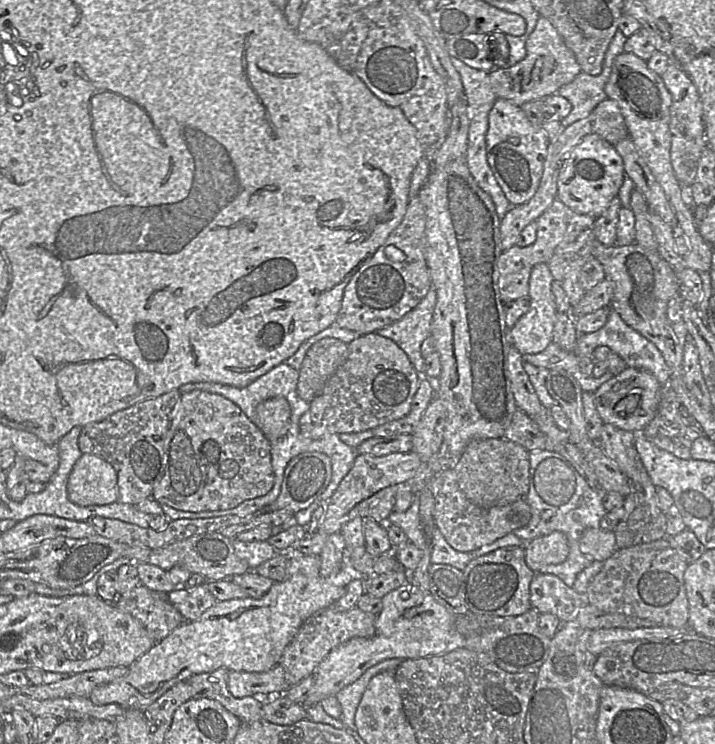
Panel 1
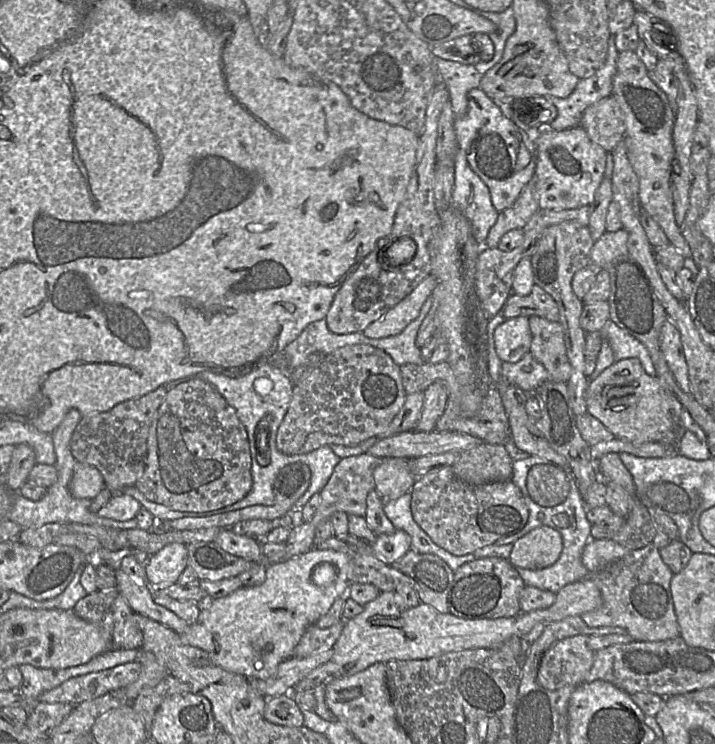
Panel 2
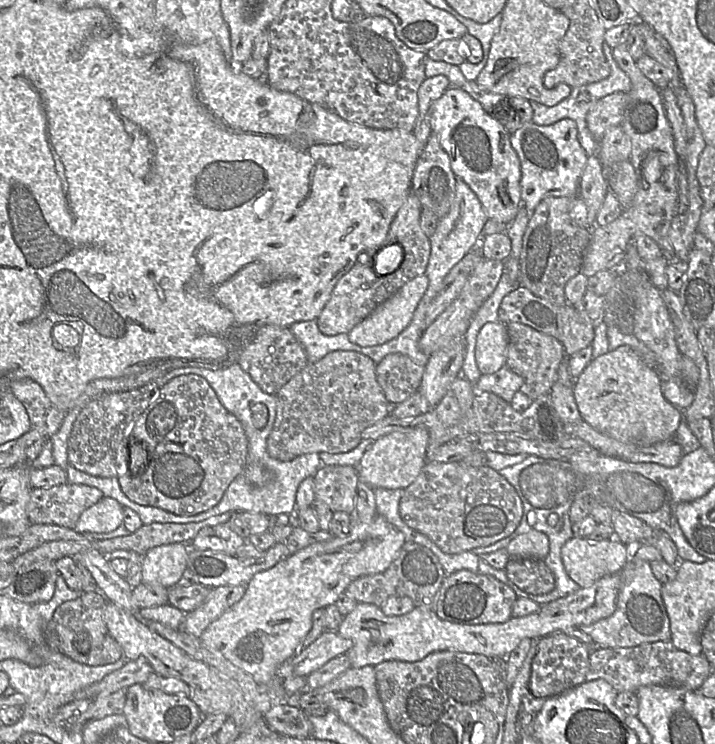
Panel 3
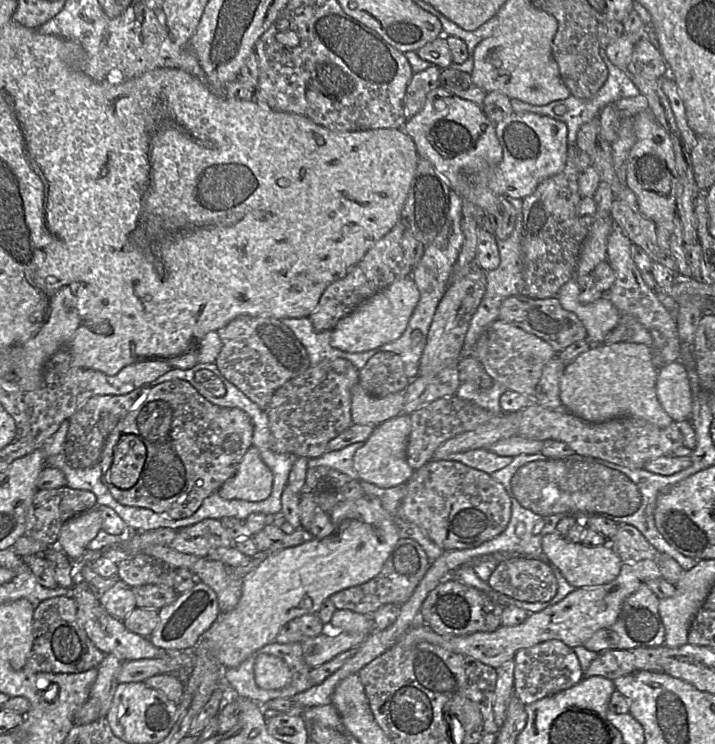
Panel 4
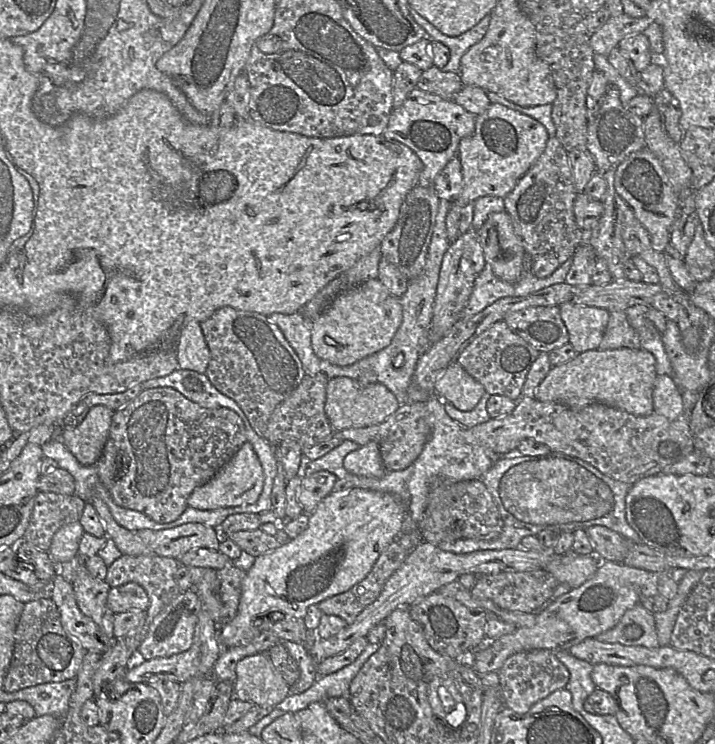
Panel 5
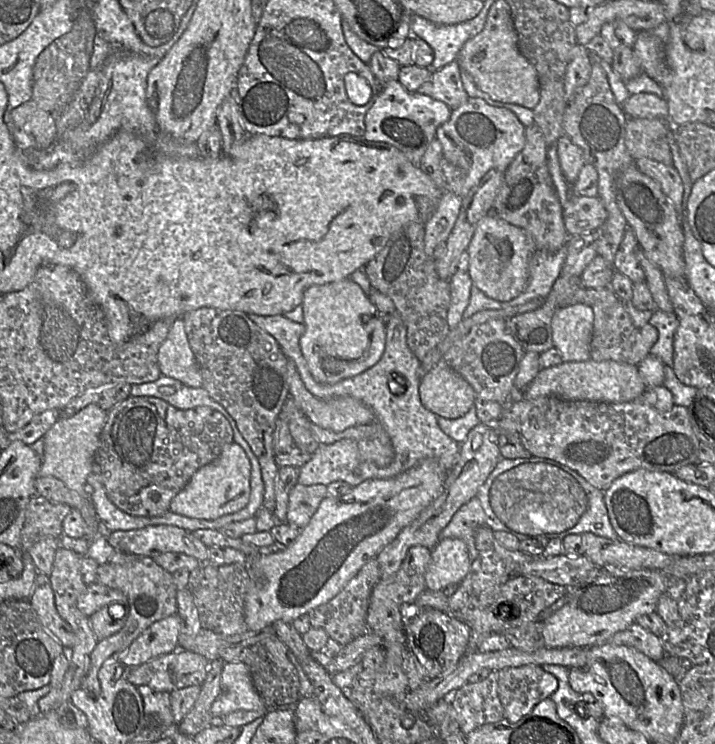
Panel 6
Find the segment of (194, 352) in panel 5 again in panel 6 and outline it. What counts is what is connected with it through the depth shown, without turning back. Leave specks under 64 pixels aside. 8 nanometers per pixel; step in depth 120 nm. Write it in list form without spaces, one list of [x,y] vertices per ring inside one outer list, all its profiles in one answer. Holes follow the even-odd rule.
[[[182,318],[172,320],[167,337],[158,351],[158,364],[162,376],[192,388],[203,387],[203,377],[189,345]]]

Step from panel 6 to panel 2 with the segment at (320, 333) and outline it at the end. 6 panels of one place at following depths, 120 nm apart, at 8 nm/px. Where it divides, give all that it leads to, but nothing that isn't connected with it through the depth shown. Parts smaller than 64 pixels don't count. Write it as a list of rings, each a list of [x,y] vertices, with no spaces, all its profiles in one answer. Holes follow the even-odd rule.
[[[430,273],[404,299],[389,309],[380,319],[369,324],[362,332],[368,338],[394,336],[419,315],[420,309],[436,286],[436,278]]]

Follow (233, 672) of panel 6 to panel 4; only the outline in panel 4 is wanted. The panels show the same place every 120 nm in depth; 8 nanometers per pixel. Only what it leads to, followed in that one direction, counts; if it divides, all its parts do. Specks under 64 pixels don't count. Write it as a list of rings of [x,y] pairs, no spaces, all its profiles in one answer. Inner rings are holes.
[[[260,654],[254,663],[254,679],[261,689],[279,690],[289,685],[291,672],[281,659]]]

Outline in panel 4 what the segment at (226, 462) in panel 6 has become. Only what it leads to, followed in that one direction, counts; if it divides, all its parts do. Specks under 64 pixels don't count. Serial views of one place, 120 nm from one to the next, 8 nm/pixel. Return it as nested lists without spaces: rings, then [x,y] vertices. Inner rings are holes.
[[[256,447],[248,448],[235,474],[217,490],[221,498],[259,502],[267,499],[272,490],[273,474],[263,462]]]

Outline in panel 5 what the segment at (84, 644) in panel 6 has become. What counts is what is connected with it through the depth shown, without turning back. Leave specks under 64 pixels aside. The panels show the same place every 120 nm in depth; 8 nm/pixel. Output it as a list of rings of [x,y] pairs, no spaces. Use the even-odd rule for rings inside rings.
[[[80,555],[76,557],[79,565],[71,581],[77,605],[82,613],[90,617],[106,636],[112,638],[115,613],[107,605],[111,586],[105,581],[92,577],[82,558]]]

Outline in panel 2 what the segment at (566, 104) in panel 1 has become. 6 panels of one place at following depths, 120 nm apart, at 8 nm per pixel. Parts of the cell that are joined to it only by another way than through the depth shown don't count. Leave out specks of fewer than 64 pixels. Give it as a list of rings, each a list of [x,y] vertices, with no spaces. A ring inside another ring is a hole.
[[[544,97],[514,98],[509,118],[522,130],[540,130],[557,117],[557,108]]]

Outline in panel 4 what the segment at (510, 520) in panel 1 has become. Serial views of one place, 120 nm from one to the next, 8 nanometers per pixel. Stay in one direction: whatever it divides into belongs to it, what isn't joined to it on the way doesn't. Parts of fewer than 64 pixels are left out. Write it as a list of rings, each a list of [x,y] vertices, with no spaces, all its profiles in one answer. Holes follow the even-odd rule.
[[[431,459],[414,470],[398,508],[398,516],[419,527],[446,550],[475,548],[500,535],[511,517],[511,500],[490,474],[457,461]]]

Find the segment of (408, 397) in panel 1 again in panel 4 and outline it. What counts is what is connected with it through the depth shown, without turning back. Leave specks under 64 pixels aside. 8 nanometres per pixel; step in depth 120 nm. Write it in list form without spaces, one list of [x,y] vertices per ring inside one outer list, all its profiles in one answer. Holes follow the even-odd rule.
[[[324,359],[282,385],[267,409],[271,449],[307,459],[325,454],[327,444],[353,424],[351,390],[358,384],[358,375],[359,370],[346,359]]]

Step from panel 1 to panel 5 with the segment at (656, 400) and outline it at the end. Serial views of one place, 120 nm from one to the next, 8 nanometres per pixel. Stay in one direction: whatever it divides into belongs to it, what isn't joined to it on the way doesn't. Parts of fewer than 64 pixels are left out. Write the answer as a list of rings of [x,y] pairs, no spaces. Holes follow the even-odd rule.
[[[631,348],[589,350],[553,366],[534,392],[534,399],[581,408],[593,403],[624,410],[636,416],[654,413],[652,391],[656,378],[655,358],[648,351]]]

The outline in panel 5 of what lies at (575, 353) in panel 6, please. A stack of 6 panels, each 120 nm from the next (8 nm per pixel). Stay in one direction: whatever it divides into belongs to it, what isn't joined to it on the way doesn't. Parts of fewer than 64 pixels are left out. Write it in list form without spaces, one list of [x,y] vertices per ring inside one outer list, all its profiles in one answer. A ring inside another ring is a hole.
[[[570,302],[558,306],[569,341],[577,353],[595,350],[602,341],[610,312],[594,306]]]

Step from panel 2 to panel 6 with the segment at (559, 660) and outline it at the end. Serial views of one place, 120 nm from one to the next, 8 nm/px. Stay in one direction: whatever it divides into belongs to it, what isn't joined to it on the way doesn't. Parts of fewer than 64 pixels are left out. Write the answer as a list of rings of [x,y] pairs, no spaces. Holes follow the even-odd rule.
[[[526,664],[498,672],[498,696],[505,718],[516,722],[558,688],[558,679],[542,666]]]

